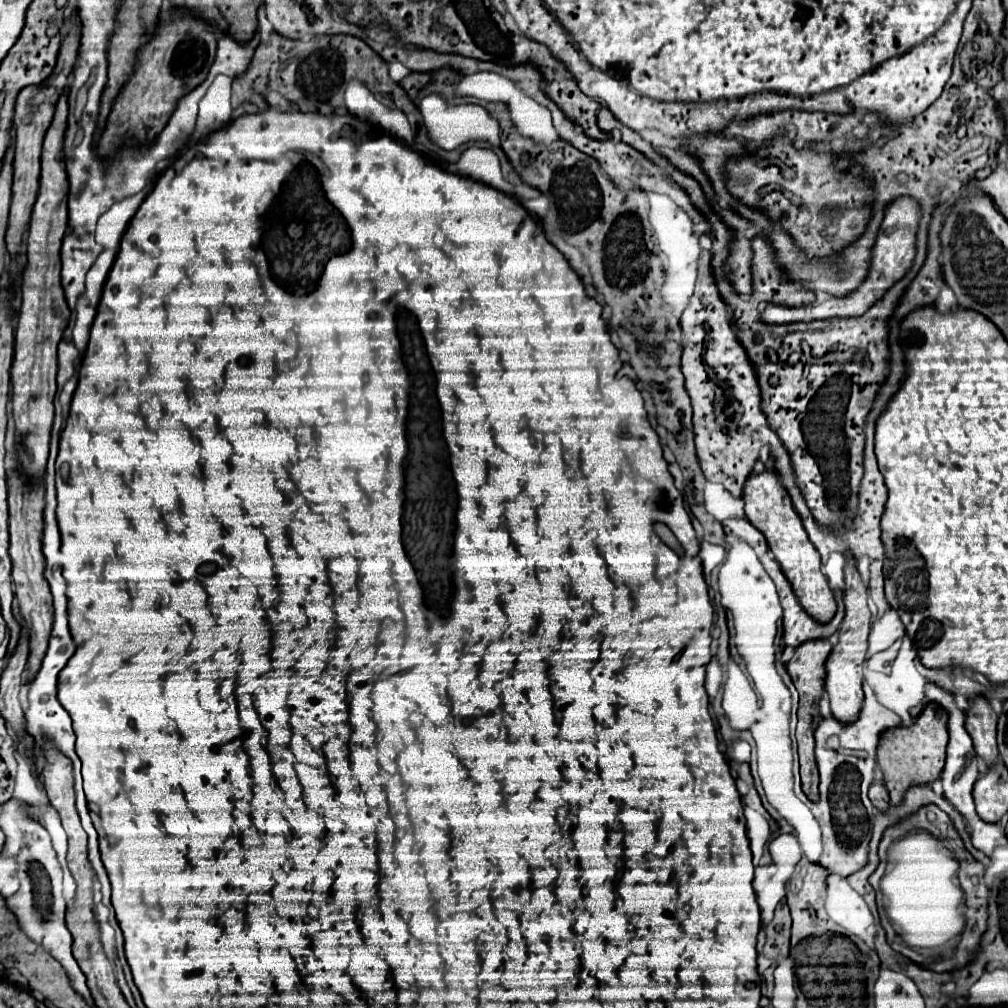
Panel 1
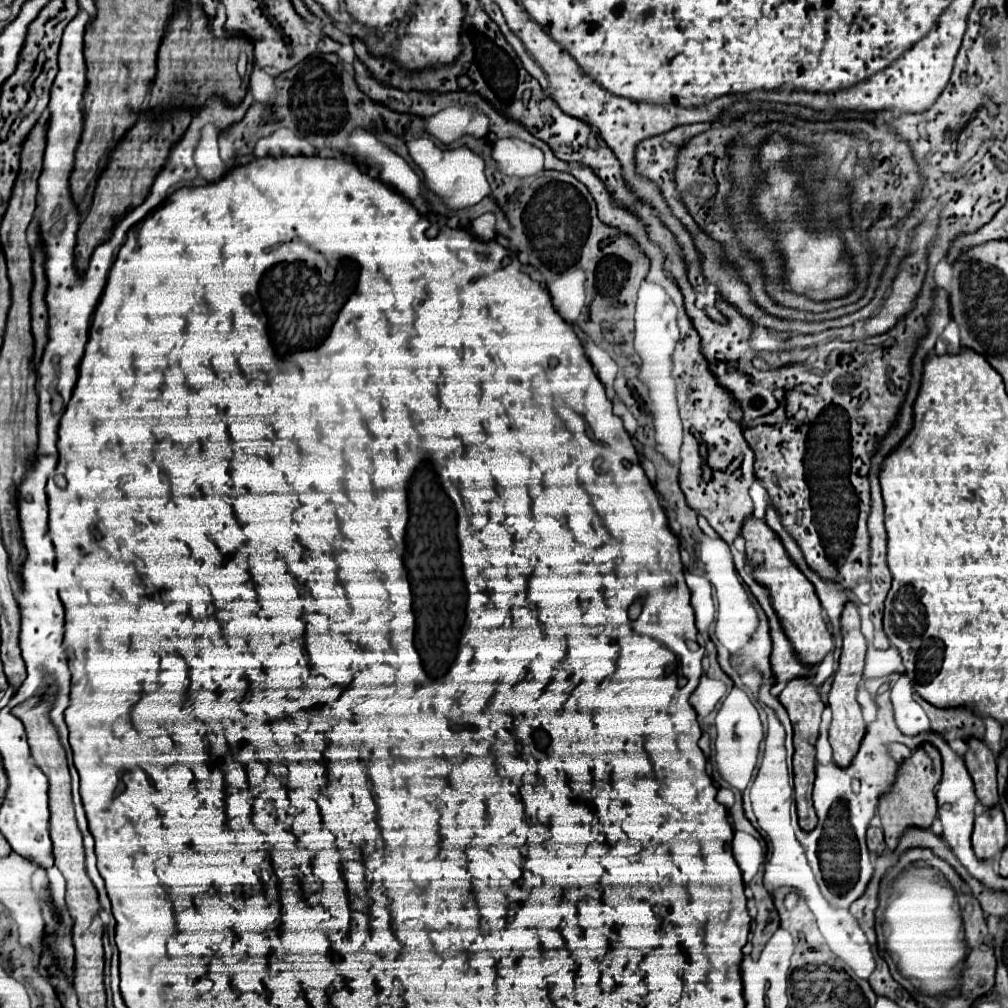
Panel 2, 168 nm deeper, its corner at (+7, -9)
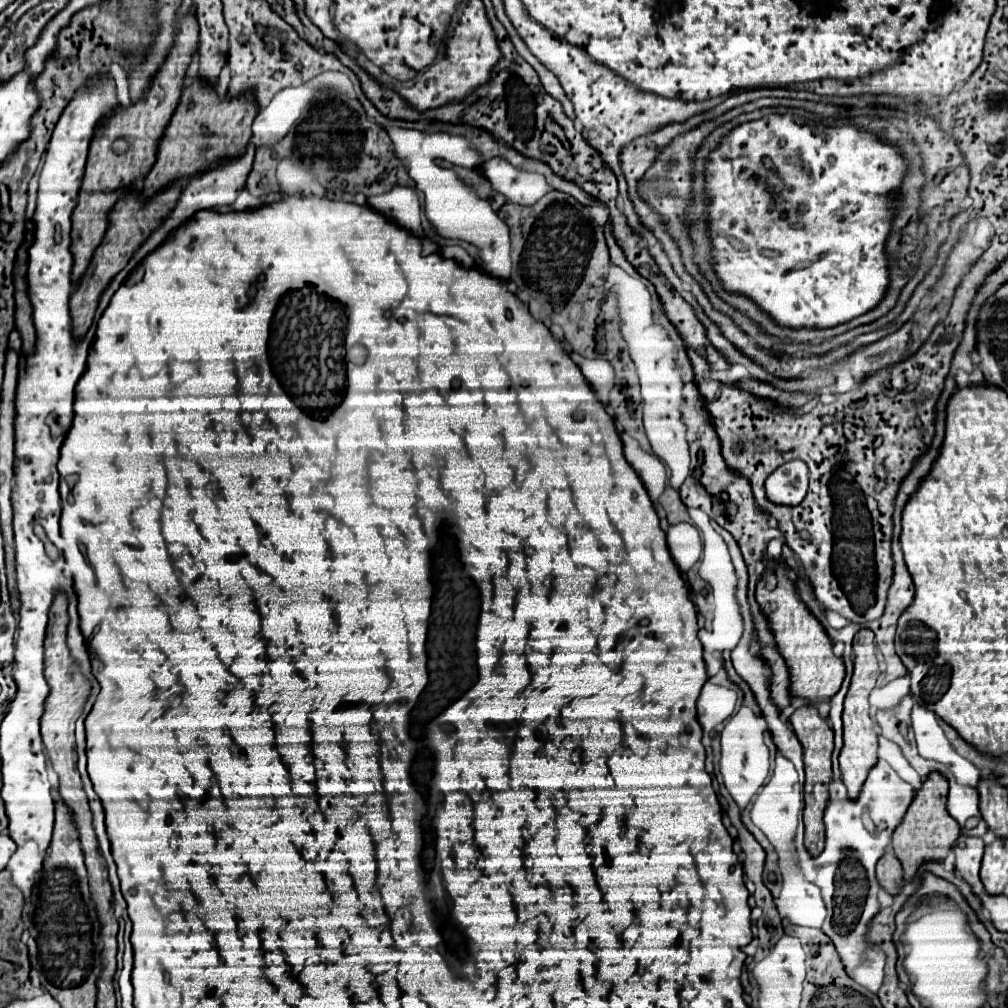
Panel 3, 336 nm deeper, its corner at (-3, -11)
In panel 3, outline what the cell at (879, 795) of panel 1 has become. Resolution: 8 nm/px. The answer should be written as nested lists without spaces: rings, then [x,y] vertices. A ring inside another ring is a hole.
[[[889,849],[883,853],[883,857],[877,863],[877,879],[883,889],[887,889],[891,895],[897,895],[903,885],[903,871],[901,863],[895,857],[895,853]]]

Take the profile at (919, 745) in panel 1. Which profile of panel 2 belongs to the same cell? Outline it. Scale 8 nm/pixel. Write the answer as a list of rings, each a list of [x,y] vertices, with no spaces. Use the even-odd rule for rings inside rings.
[[[923,745],[917,751],[913,751],[911,759],[907,759],[899,767],[899,773],[891,791],[885,797],[881,797],[881,803],[879,803],[881,827],[885,833],[885,843],[891,851],[897,847],[897,841],[909,827],[929,829],[933,825],[933,819],[937,817],[937,801],[933,791],[939,779],[941,779],[941,755],[931,745]]]

